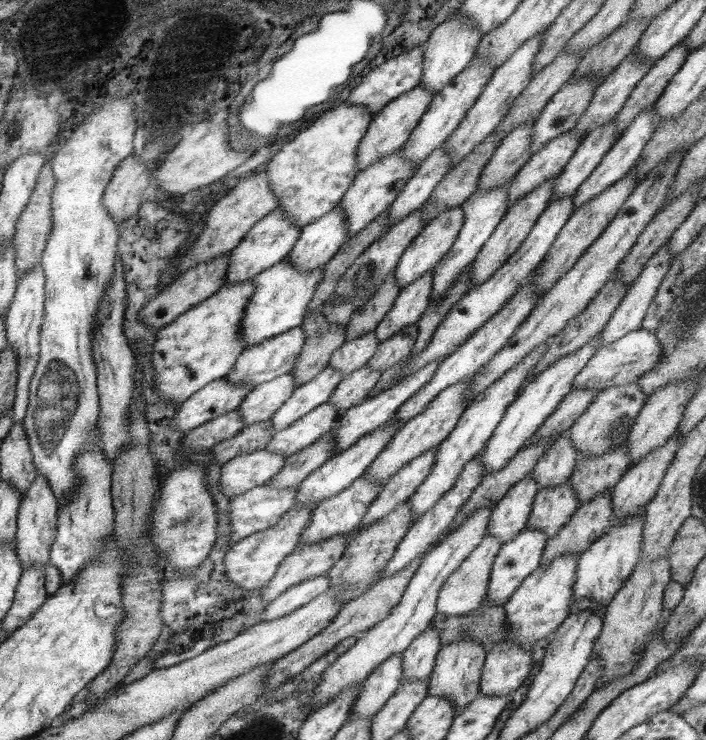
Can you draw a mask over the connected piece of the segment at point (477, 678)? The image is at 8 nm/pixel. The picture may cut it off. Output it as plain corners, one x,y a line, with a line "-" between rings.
465,638
442,646
429,676
427,696
447,698
455,708
455,714
461,714
482,692
479,684
482,682
483,664
486,662
488,648
484,644
475,644

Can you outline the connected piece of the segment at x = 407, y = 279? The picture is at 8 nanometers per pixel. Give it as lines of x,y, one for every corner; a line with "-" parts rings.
455,206
435,216
424,226
420,234
411,242
407,251
403,253
403,257
395,268
395,283
400,289
433,270
443,260
444,256
447,256
448,252
452,249
452,244
455,244
455,240
459,236
460,229
463,227
463,220
463,208

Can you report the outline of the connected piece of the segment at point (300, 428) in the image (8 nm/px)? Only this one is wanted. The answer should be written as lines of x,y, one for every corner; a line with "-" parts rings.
324,403
314,411
310,411
303,418
292,423
288,428
274,433
274,438
267,444
270,453
282,457
294,455
302,449
311,447
311,444
320,440
338,422
342,412
333,404

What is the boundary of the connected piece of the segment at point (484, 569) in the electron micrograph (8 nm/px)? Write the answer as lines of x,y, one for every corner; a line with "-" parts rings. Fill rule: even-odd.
487,532
483,536
482,542
477,544
476,550
468,555
468,558
458,567
458,570
454,570
454,573
442,585
436,603
438,616
444,616
444,614
446,617
468,615
484,604
495,558
499,554
501,546
500,540
493,534

